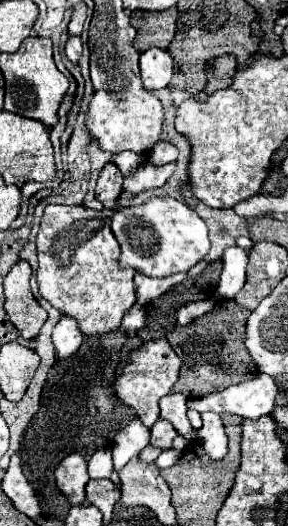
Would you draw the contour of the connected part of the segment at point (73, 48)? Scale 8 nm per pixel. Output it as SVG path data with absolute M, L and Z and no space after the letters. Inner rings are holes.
M70 37L66 43L66 55L72 63L78 63L78 59L82 57L82 39L80 37Z

